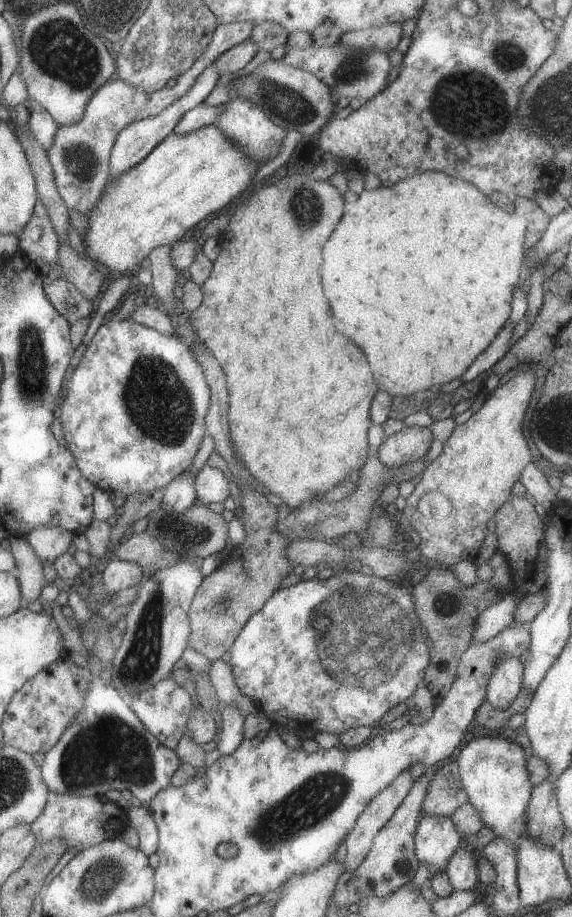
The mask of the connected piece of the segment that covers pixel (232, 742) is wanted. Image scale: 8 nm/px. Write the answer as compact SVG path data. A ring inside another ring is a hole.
M222 705L220 712L223 731L216 748L222 755L229 755L245 737L245 714L234 705Z

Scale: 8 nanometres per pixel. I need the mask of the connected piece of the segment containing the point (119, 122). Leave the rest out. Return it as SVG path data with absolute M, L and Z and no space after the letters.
M250 21L218 25L202 56L177 78L177 83L173 88L164 87L147 93L127 85L122 79L114 76L94 92L88 101L83 118L78 122L59 126L55 132L54 142L48 150L55 183L66 206L87 215L89 210L100 200L101 194L110 180L111 150L117 134L130 123L149 119L164 112L165 108L189 92L197 78L215 62L218 56L246 39L250 39L254 26L256 25Z

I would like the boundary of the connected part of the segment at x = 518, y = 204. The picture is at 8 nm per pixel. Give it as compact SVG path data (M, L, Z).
M514 197L515 214L524 217L527 222L525 246L532 248L542 237L550 222L548 214L528 197Z

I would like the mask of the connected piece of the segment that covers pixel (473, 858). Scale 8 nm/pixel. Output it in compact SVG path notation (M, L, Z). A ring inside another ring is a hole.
M460 845L445 866L452 886L459 891L473 889L479 884L477 852L469 853L464 848Z

